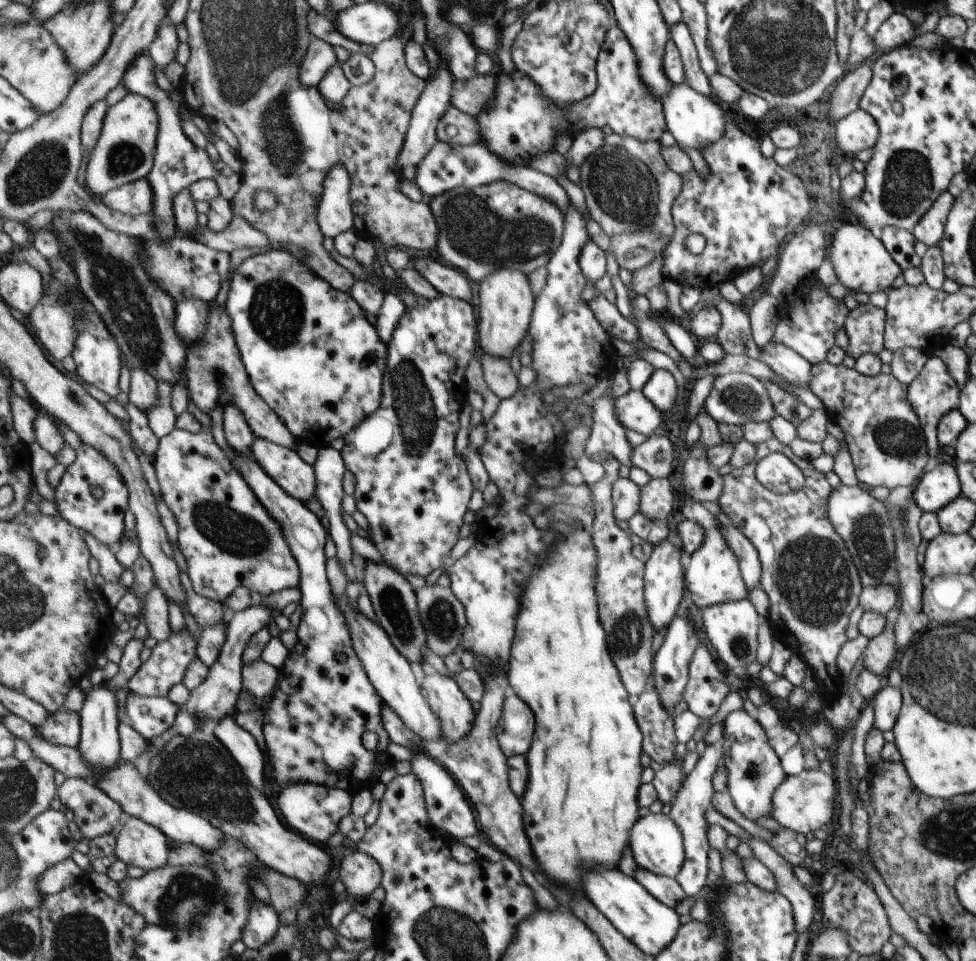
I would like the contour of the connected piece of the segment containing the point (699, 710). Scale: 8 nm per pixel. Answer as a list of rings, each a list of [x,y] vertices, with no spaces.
[[[698,644],[689,661],[688,679],[682,692],[688,710],[700,719],[711,718],[727,692],[729,687],[723,672],[713,662],[709,650]]]

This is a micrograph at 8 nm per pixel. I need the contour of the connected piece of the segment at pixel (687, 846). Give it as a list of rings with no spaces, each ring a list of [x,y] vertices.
[[[718,744],[706,746],[701,757],[696,760],[692,772],[684,777],[668,813],[668,817],[677,824],[683,834],[685,860],[683,861],[681,872],[677,873],[674,879],[677,881],[678,886],[681,886],[687,897],[694,897],[705,886],[705,876],[708,873],[708,850],[710,846],[706,839],[708,824],[703,819],[703,814],[705,814],[707,808],[711,808],[711,797],[714,793],[712,777],[720,763],[721,749]]]

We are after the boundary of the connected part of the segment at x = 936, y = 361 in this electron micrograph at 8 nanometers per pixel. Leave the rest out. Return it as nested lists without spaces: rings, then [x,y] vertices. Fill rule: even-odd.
[[[935,356],[927,358],[925,364],[921,367],[919,374],[906,385],[907,402],[910,403],[914,413],[918,415],[918,421],[922,423],[923,432],[926,434],[926,447],[932,458],[937,452],[937,441],[935,438],[935,426],[938,422],[958,405],[957,402],[957,384],[953,382],[954,377],[949,373],[946,363]]]

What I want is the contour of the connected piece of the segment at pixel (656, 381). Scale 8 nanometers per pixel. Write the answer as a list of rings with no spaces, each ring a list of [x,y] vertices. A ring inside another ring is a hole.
[[[654,369],[641,391],[659,411],[667,412],[677,398],[675,380],[665,369]]]

